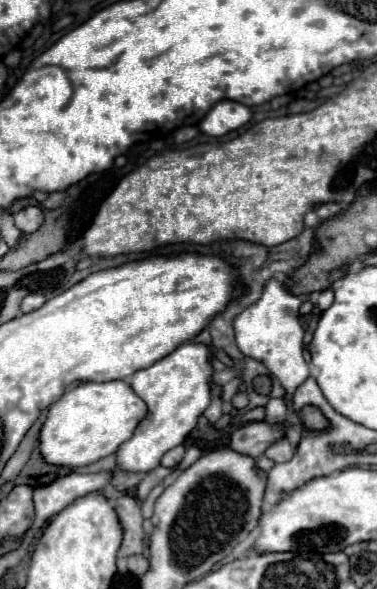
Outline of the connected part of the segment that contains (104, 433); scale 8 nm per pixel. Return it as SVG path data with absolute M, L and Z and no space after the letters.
M123 380L113 382L83 382L65 392L45 418L41 428L41 454L49 464L81 468L109 454L133 436L137 424L147 416L147 404Z

